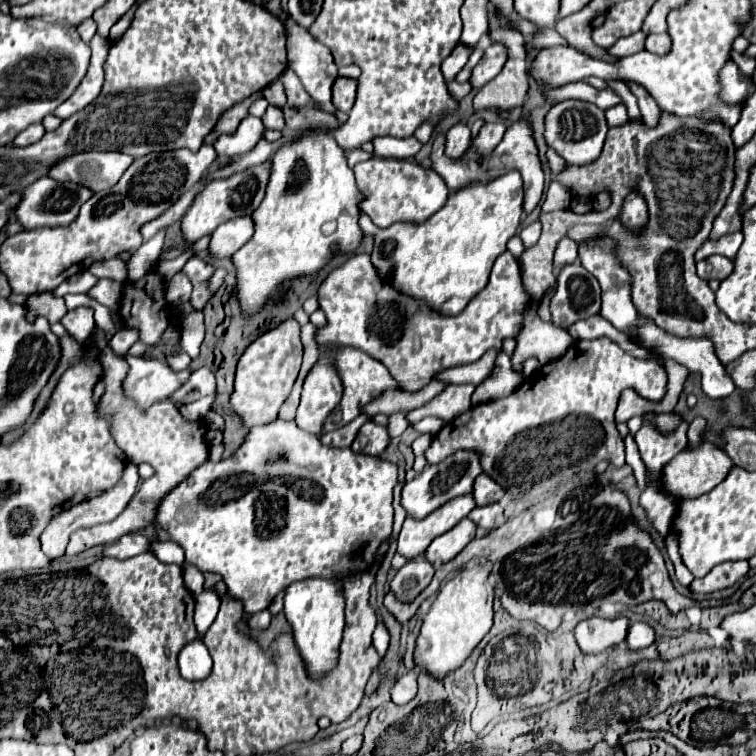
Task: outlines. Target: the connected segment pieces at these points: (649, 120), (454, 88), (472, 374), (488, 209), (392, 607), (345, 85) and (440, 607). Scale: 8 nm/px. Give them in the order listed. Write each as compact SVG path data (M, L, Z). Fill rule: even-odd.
M631 84L629 88L631 88L631 92L635 94L635 98L637 98L637 102L639 102L639 110L641 110L641 114L643 114L645 124L647 124L647 126L657 126L661 112L659 112L659 106L655 104L655 100L647 94L647 90L643 90L643 88L637 86L637 84Z
M451 81L447 83L447 86L451 96L456 100L463 99L472 89L472 86L469 84L469 82L462 84Z
M489 350L479 362L443 370L443 372L439 372L439 376L455 376L455 380L461 380L461 384L477 386L479 382L483 382L483 378L489 376L489 372L493 368L493 362L495 362L495 350Z
M511 170L489 182L471 182L451 192L447 200L439 212L421 224L397 222L383 230L361 213L359 226L374 238L371 260L383 278L389 276L397 290L425 300L433 310L455 316L485 288L495 258L505 252L507 240L515 236L523 214L523 180L519 172Z
M429 588L423 590L413 602L399 602L393 592L387 592L387 596L385 596L385 606L387 606L387 610L389 610L401 624L405 624L405 622L409 622L409 620L415 616L419 604L421 604L427 596L429 596Z
M337 78L333 84L333 104L341 112L349 112L355 102L357 80L351 78Z
M485 564L463 568L453 580L445 582L427 612L417 638L417 670L425 668L435 678L443 678L443 674L457 670L493 626L493 598L495 588L489 582L489 568Z

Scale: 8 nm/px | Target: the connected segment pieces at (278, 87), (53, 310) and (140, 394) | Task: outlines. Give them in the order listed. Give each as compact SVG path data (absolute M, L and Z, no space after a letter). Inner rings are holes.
M281 80L271 82L271 86L265 86L265 88L263 88L263 98L265 98L269 104L273 104L273 106L283 108L287 100L285 100L285 90L283 90Z
M39 292L33 294L25 300L25 306L31 310L31 314L27 314L27 318L35 318L35 314L43 316L49 320L49 324L55 324L61 320L61 316L67 314L65 302L59 296L53 296L53 292Z
M127 356L127 362L131 370L123 382L123 390L125 396L137 402L137 406L151 406L155 400L171 396L191 376L189 368L173 372L163 358Z

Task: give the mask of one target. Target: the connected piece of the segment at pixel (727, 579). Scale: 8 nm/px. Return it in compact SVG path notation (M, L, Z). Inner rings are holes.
M745 560L741 562L723 562L715 566L705 578L699 580L699 594L709 594L715 590L723 590L733 586L739 578L743 578L749 572L749 564Z

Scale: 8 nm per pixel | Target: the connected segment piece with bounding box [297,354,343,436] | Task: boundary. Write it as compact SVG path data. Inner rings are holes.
M325 354L303 384L301 404L297 410L297 426L319 436L323 420L339 404L341 394L343 388L339 375L332 365L330 355Z

